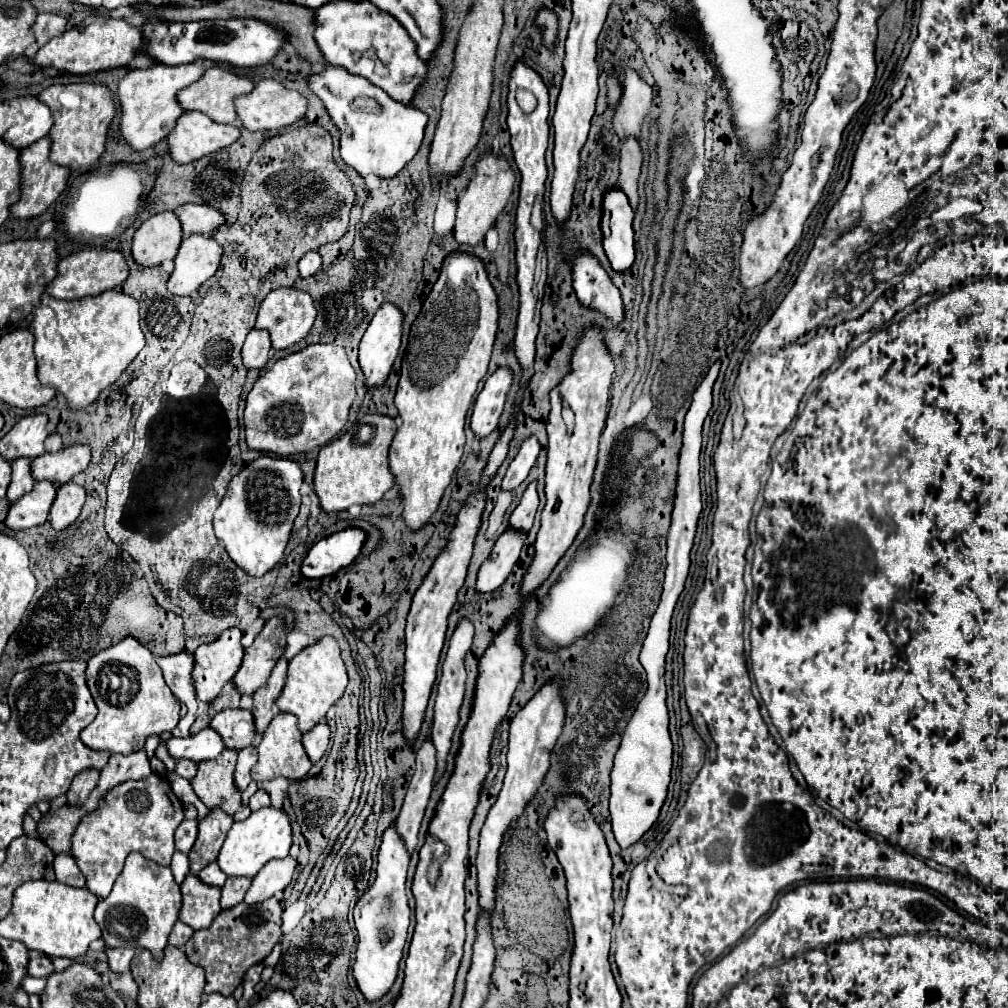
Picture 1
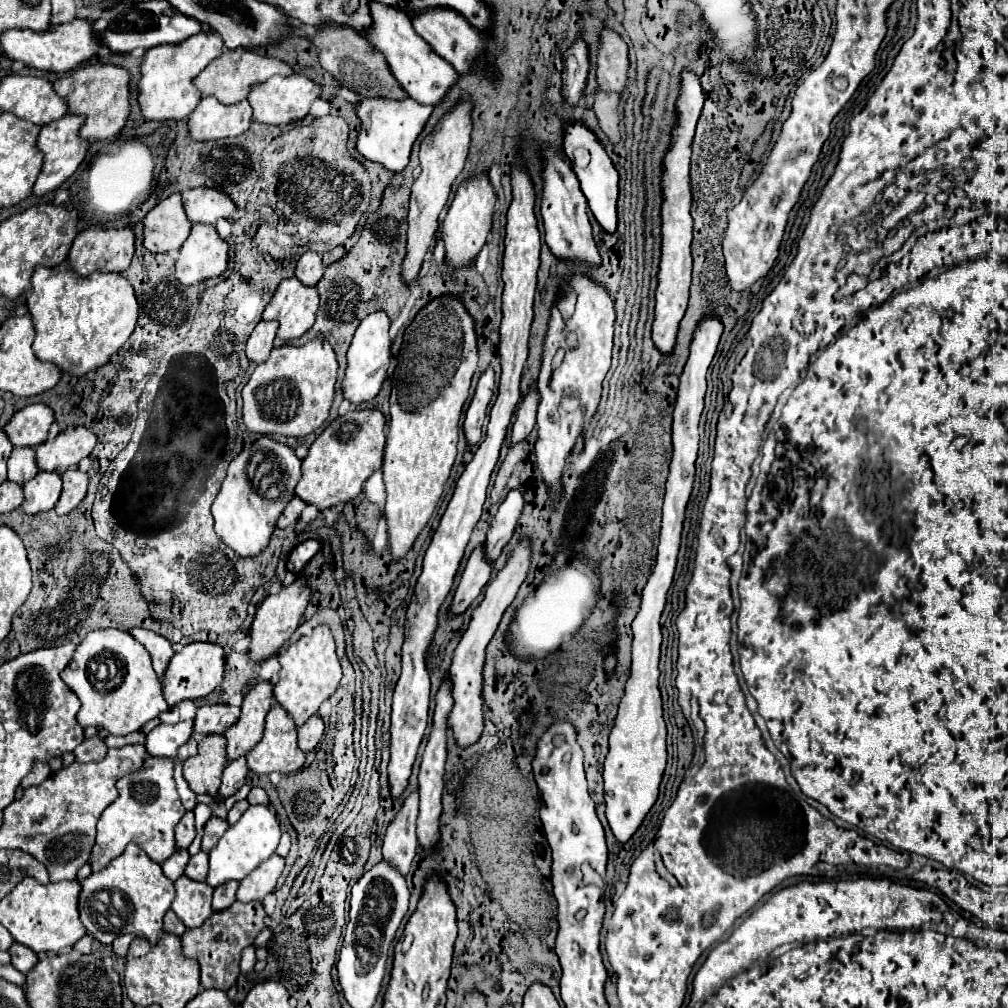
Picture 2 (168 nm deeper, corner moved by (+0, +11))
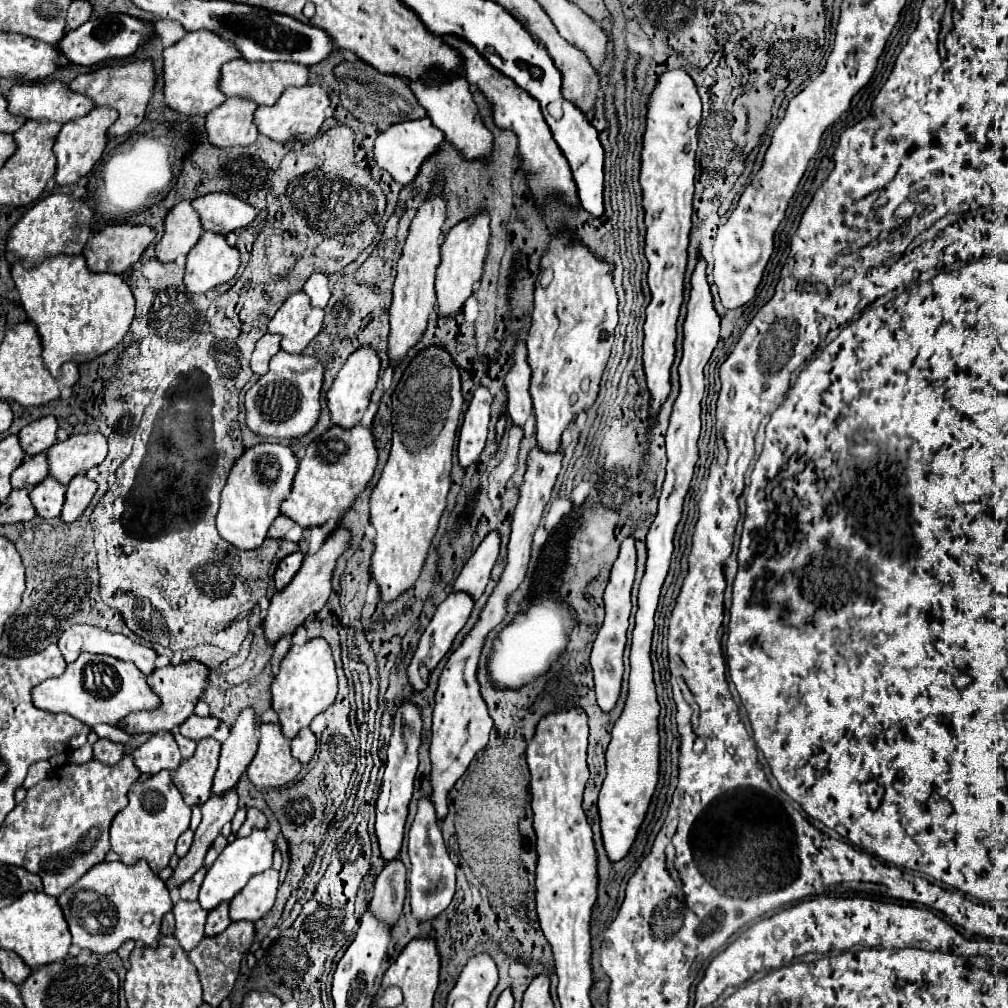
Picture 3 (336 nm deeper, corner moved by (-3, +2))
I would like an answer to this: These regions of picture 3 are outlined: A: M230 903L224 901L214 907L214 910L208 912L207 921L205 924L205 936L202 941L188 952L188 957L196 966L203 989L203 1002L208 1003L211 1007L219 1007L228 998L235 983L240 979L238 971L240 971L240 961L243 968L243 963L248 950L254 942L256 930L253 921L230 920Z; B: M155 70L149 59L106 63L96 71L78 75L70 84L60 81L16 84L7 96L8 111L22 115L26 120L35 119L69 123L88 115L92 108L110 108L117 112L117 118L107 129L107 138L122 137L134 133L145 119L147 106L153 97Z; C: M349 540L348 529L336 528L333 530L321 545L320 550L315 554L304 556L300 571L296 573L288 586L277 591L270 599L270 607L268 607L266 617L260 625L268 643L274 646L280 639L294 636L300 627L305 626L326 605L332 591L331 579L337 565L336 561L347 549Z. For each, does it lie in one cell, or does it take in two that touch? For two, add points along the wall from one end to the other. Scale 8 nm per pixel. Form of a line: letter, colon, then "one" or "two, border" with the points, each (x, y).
A: two, border (232, 922), (218, 934), (205, 936)
B: two, border (69, 85), (75, 92), (85, 94), (94, 106)
C: one

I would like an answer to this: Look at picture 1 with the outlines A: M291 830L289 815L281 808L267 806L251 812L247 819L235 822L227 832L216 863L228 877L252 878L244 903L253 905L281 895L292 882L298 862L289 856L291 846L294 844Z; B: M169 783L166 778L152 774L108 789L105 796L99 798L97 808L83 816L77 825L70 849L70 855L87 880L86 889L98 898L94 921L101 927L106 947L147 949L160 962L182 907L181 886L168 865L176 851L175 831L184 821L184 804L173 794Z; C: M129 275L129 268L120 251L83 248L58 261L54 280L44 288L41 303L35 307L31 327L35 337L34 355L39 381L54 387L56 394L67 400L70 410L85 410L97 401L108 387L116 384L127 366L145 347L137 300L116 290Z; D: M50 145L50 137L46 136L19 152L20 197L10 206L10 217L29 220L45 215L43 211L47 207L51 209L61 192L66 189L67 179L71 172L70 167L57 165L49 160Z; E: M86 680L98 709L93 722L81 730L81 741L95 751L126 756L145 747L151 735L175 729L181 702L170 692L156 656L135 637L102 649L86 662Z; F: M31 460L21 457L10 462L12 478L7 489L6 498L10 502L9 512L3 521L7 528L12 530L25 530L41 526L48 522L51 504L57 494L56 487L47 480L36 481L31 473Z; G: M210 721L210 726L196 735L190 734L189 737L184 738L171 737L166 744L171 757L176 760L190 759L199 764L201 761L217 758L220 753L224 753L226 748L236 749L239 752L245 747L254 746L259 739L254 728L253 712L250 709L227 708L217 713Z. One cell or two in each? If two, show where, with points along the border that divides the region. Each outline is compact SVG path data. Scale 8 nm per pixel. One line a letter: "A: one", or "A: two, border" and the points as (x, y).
A: two, border (288, 856), (271, 859), (252, 878)
B: two, border (167, 866), (132, 851), (125, 858), (109, 894), (98, 898)
C: two, border (115, 290), (103, 290), (95, 296), (71, 299), (55, 298), (49, 294), (44, 294)
D: one
E: one
F: two, border (36, 481), (28, 491), (10, 503)
G: two, border (209, 727), (217, 731), (226, 747)

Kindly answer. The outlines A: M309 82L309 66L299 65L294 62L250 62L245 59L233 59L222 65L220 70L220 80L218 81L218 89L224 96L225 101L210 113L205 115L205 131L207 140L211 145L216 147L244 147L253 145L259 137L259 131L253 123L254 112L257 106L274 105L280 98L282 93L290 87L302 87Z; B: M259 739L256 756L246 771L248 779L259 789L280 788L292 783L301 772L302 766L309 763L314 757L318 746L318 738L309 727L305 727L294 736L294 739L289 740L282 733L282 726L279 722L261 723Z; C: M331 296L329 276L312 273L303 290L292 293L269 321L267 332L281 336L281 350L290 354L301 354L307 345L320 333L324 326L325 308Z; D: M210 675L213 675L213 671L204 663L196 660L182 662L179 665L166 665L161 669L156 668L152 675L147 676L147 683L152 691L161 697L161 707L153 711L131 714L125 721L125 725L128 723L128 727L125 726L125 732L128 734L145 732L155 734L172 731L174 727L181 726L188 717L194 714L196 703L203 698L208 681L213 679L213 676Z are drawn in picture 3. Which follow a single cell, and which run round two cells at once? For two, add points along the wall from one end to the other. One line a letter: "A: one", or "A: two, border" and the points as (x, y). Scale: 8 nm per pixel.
A: two, border (227, 98), (240, 96), (252, 100), (257, 105)
B: two, border (291, 740), (291, 754), (302, 765)
C: two, border (303, 289), (310, 303), (324, 310)
D: one

